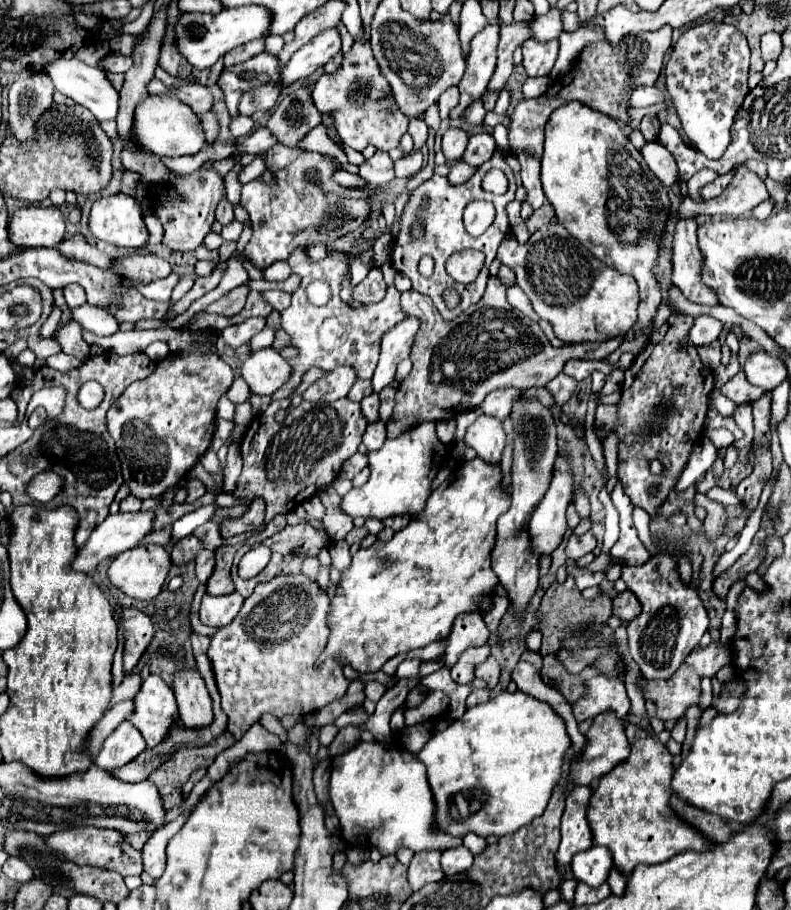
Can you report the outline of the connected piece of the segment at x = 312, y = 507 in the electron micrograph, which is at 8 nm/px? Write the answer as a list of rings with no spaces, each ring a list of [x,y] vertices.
[[[318,496],[308,498],[308,514],[310,514],[312,518],[316,518],[316,520],[322,520],[322,516],[326,514],[326,508],[324,508],[324,504],[320,502]]]

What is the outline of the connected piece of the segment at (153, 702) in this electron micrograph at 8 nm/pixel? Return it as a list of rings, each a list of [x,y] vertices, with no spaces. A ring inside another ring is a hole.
[[[148,676],[134,698],[134,712],[128,716],[128,722],[140,730],[148,748],[154,748],[162,742],[176,718],[178,708],[172,688],[160,676]]]

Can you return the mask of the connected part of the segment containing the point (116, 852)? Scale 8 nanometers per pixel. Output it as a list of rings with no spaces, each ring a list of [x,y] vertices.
[[[76,828],[76,830],[62,830],[48,836],[48,846],[62,854],[66,860],[74,864],[96,866],[102,870],[114,870],[122,876],[140,876],[142,874],[142,856],[126,842],[126,834],[118,830],[102,830],[102,828]]]

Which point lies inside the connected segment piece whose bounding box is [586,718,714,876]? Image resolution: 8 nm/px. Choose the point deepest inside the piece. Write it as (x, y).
(629, 814)

